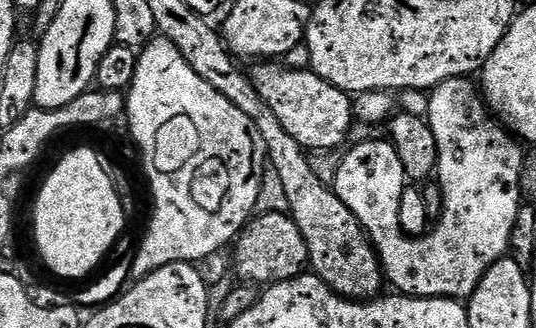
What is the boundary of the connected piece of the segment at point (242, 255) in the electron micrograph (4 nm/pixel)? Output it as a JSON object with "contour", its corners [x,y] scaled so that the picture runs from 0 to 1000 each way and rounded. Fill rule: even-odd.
{"contour":[[[491,652],[474,662],[440,729],[442,765],[435,799],[442,808],[444,851],[465,866],[507,866],[534,860],[554,845],[576,811],[573,744],[565,707],[549,683],[537,652]]]}

